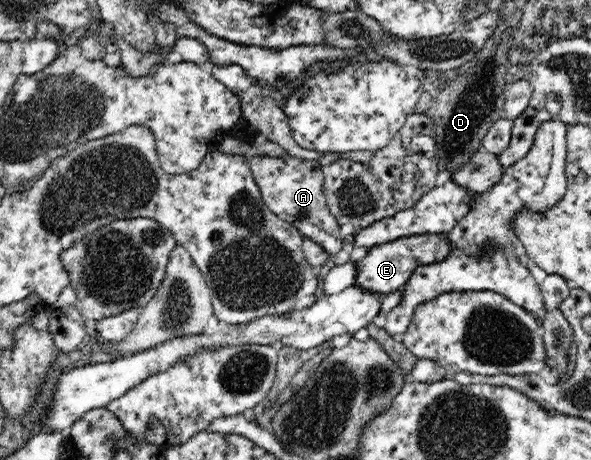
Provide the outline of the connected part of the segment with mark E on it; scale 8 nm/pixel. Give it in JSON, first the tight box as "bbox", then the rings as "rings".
{"bbox":[353,234,449,295],"rings":[[[440,234],[410,235],[373,246],[368,249],[363,259],[354,262],[356,279],[353,287],[379,295],[401,291],[415,267],[437,263],[445,259],[447,253],[449,253],[449,242],[446,235]]]}

